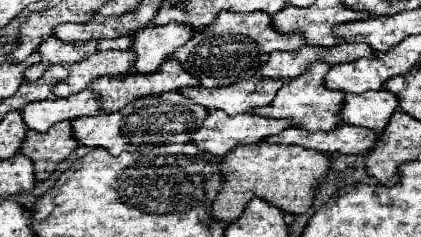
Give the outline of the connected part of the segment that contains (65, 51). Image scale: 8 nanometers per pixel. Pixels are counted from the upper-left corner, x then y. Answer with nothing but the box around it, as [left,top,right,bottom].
[25,38,97,80]

